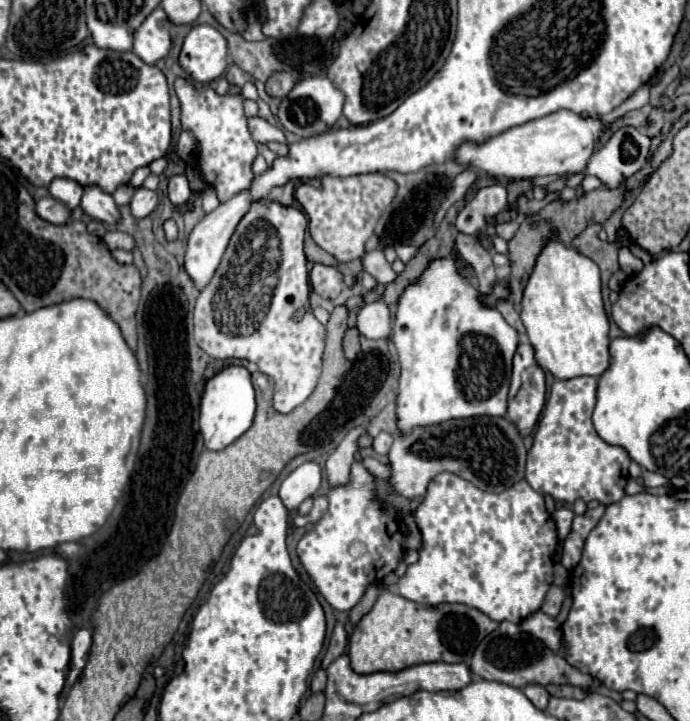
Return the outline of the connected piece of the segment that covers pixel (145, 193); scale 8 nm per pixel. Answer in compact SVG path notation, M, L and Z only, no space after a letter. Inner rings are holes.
M140 187L140 189L136 189L134 195L132 195L130 211L132 211L132 215L134 215L136 219L144 219L144 217L148 217L148 215L154 211L156 203L158 203L156 191L150 191L150 189Z

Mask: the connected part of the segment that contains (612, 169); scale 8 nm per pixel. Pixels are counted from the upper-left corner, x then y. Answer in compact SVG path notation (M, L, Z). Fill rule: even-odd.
M622 125L616 131L612 131L610 137L590 157L588 169L584 173L586 175L596 175L606 187L618 187L622 183L622 179L628 179L630 175L634 175L636 171L640 171L644 167L648 151L650 151L650 137L644 135L634 125Z

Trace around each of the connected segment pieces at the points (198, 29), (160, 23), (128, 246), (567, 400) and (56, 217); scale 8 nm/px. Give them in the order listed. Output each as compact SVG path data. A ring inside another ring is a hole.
M194 25L184 39L180 65L192 81L210 83L222 77L228 65L228 43L212 25Z
M156 7L144 23L136 29L134 33L134 53L144 61L144 63L156 63L162 59L168 49L170 49L170 33L168 33L170 21L166 13Z
M110 231L110 233L106 233L104 235L104 243L110 249L126 249L126 251L134 249L134 239L128 233L122 233L122 231Z
M574 377L552 385L532 449L528 451L526 481L534 491L552 495L562 503L574 503L576 499L588 503L596 499L602 505L610 505L624 497L630 457L622 447L604 443L594 431L592 409L596 407L596 385L598 379L594 377Z
M44 197L44 199L36 201L36 213L38 213L38 217L42 217L44 221L48 221L52 225L62 225L70 217L70 211L52 197Z

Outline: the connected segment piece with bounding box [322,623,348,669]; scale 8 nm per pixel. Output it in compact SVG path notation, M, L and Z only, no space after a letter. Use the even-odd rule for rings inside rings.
M336 623L334 627L334 633L332 633L332 639L330 639L330 645L328 645L328 651L322 659L322 667L326 669L336 657L340 657L346 649L346 643L348 643L348 635L346 635L346 629L344 629L344 623Z

